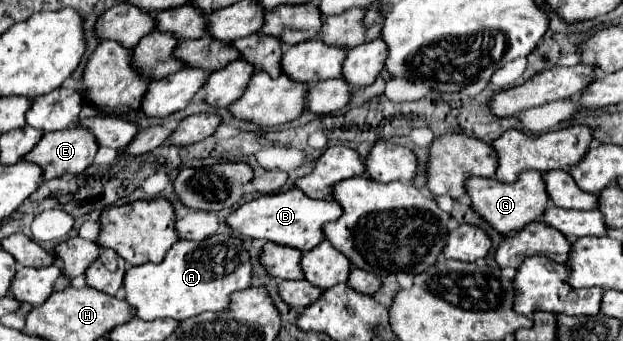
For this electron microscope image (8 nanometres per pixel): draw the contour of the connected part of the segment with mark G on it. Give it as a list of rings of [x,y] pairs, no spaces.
[[[525,171],[519,177],[519,183],[499,183],[497,179],[483,179],[483,177],[471,177],[467,181],[467,193],[471,197],[473,209],[487,219],[499,233],[511,235],[515,231],[521,231],[527,223],[533,223],[543,217],[543,211],[547,209],[547,189],[543,187],[543,173],[539,171]]]

